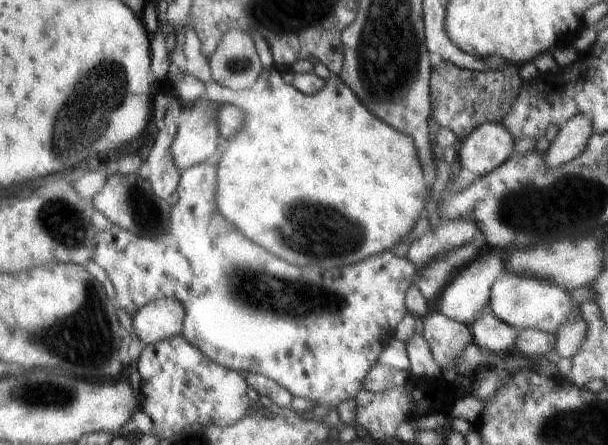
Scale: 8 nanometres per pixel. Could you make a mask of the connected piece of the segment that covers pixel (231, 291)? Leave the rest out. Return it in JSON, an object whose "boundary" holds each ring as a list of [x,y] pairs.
{"boundary":[[[216,159],[209,162],[196,164],[182,170],[180,173],[180,182],[177,188],[178,202],[170,207],[170,228],[164,233],[160,240],[148,240],[136,236],[128,230],[124,230],[119,226],[112,225],[106,230],[98,229],[96,232],[96,252],[94,252],[93,260],[104,269],[107,277],[110,278],[116,291],[115,304],[124,309],[130,316],[134,316],[136,310],[144,308],[148,302],[158,299],[176,299],[184,306],[183,335],[185,339],[193,344],[194,347],[200,349],[201,352],[212,362],[220,364],[220,366],[238,371],[241,374],[258,373],[277,382],[283,386],[294,396],[305,398],[318,404],[325,404],[329,408],[338,408],[338,406],[348,399],[354,399],[355,396],[363,388],[363,382],[368,371],[378,360],[380,352],[382,352],[382,338],[380,338],[380,330],[382,326],[397,326],[408,309],[404,303],[406,298],[406,290],[410,287],[418,267],[408,257],[398,257],[393,252],[381,252],[376,256],[369,256],[360,262],[352,263],[348,266],[332,270],[322,270],[320,266],[292,266],[281,258],[276,258],[264,248],[260,248],[258,244],[254,244],[248,240],[240,230],[230,224],[228,220],[220,214],[216,208],[216,169],[218,164]]]}

